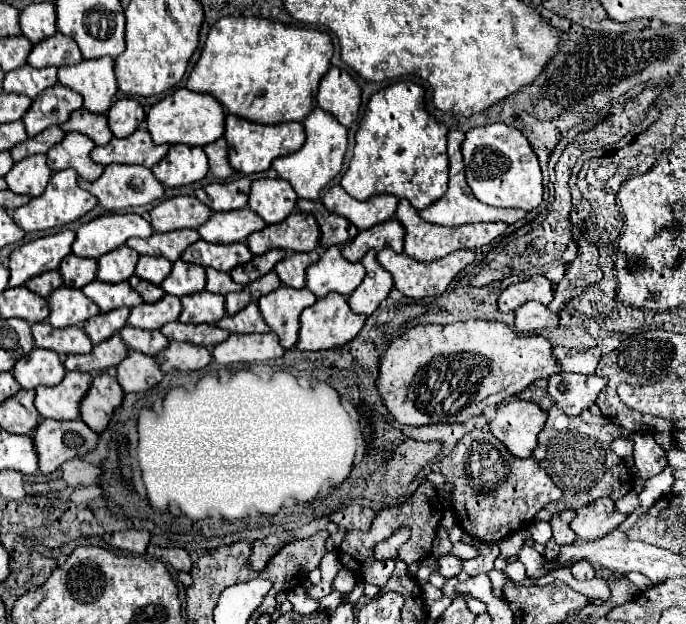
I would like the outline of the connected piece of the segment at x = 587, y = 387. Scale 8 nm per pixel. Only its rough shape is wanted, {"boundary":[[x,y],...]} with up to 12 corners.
{"boundary":[[556,374],[548,394],[570,416],[596,402],[606,380]]}

